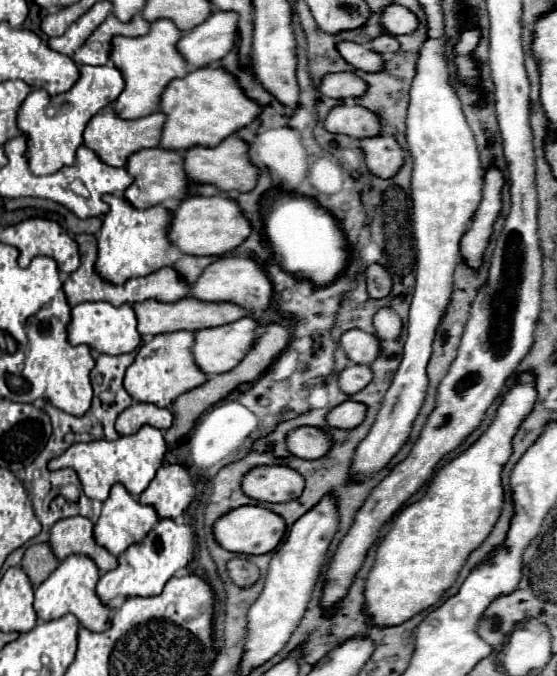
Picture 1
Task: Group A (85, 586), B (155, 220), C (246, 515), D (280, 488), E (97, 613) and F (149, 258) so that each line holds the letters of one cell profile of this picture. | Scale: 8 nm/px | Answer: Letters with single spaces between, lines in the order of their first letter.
A E
B F
C
D

